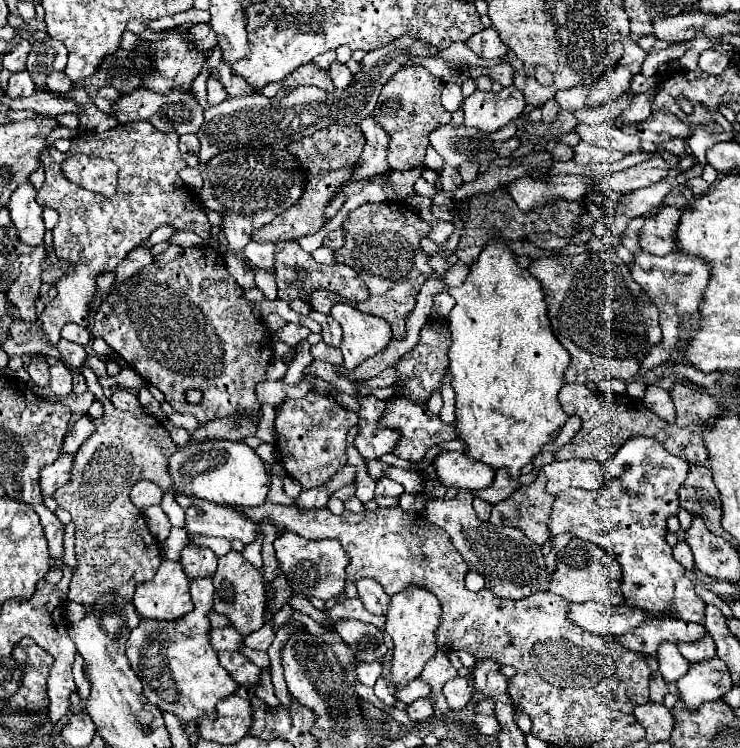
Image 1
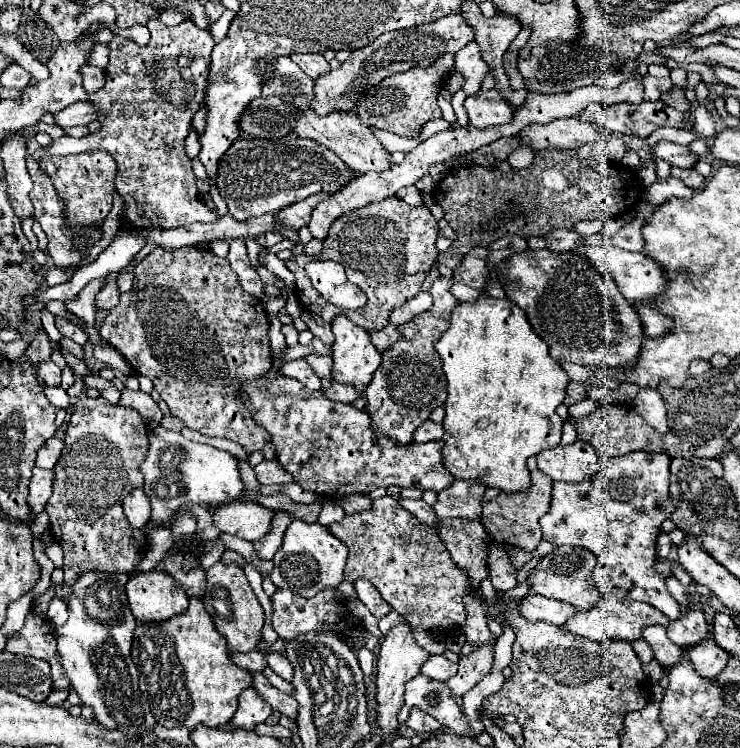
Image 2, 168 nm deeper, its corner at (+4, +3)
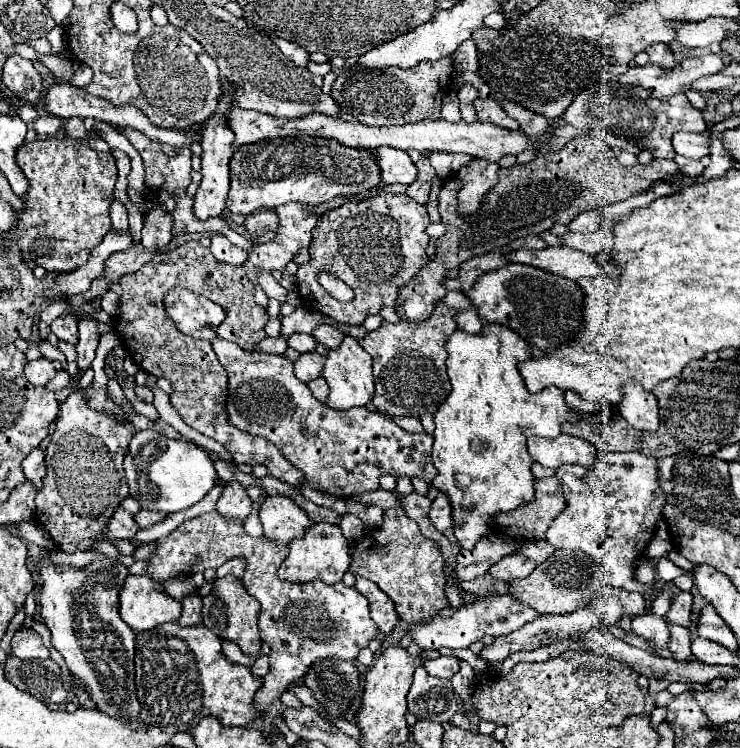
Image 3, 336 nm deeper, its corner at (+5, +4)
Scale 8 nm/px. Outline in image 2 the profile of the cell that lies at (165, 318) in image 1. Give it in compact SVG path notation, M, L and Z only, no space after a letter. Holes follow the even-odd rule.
M155 247L151 255L135 267L133 289L123 293L119 305L107 313L99 335L123 353L135 373L147 375L153 381L161 399L169 405L171 415L179 417L189 429L207 437L231 439L247 453L253 453L263 451L271 437L251 419L251 413L243 401L239 401L239 383L253 381L271 369L267 329L269 319L261 301L241 289L227 259L213 255L209 249L201 251L197 247L181 247L177 251L165 251Z

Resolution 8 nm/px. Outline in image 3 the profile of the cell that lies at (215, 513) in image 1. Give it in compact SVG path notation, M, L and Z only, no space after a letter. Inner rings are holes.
M268 496L258 508L258 518L264 526L264 536L282 544L302 536L304 530L312 526L306 512L286 496Z

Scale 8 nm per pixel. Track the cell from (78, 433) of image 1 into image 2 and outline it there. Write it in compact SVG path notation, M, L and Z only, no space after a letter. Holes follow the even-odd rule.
M59 437L49 439L43 447L39 447L35 465L41 467L41 469L53 469L59 455L61 455L61 449L63 449L63 439L59 439Z

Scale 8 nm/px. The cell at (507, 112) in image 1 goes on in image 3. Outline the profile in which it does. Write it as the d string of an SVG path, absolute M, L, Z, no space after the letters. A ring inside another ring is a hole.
M476 98L474 108L476 108L476 116L478 116L480 122L490 122L490 124L496 124L496 126L502 126L502 128L508 128L508 130L520 128L520 124L516 120L512 120L494 98L486 98L486 100Z

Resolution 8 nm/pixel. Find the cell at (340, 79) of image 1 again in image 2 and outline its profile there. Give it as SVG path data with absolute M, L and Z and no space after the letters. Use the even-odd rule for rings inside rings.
M293 53L289 55L311 79L317 79L319 75L325 75L327 71L331 71L329 63L325 61L325 57L321 53Z

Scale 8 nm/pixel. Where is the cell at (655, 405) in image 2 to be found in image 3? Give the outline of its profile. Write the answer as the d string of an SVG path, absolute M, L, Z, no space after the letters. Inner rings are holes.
M640 382L624 384L624 400L620 402L620 414L628 420L630 426L636 426L638 430L658 430L660 416L656 396L652 392L646 392Z

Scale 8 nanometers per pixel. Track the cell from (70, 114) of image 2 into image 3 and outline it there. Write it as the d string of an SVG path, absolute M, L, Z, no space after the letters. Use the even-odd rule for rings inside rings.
M46 114L46 116L40 116L40 118L34 122L34 130L36 130L38 134L44 132L44 134L48 134L48 136L56 136L56 134L64 128L66 122L68 122L68 120L60 118L60 116L50 116L50 114Z

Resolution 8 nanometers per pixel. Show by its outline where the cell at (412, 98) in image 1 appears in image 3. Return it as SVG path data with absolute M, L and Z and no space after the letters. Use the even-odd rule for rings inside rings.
M356 58L346 60L342 72L332 84L332 98L340 102L342 110L354 116L358 122L368 126L396 126L404 122L418 122L424 118L438 120L440 104L446 94L446 86L450 84L450 58L442 58L436 62L420 62L408 70L362 70L354 68Z

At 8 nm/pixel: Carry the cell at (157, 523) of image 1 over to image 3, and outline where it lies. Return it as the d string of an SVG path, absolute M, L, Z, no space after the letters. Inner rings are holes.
M140 430L124 458L124 470L130 486L130 496L134 496L142 508L156 512L178 512L196 502L200 502L218 482L218 472L214 468L212 456L186 440L164 438L156 430Z

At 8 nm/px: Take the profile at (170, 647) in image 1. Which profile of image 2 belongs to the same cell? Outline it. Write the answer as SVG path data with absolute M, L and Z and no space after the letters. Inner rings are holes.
M197 597L190 598L187 611L177 617L159 623L139 623L135 629L131 655L133 663L139 669L139 687L145 695L145 701L149 703L155 721L163 727L183 725L189 731L193 731L201 723L207 727L225 727L237 711L239 693L253 683L249 671L237 667L229 659L225 637L215 629L211 617L205 613L203 601Z

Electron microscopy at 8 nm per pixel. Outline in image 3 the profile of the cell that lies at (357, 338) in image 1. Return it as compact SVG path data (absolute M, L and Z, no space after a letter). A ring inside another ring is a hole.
M344 336L342 344L334 350L328 350L328 358L324 362L322 376L328 382L330 396L328 406L336 410L346 410L354 406L366 406L374 396L374 376L372 376L372 358L370 354L360 346L360 342L352 336Z

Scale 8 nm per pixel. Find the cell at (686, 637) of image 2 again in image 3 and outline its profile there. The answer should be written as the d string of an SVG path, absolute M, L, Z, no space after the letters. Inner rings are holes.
M678 592L674 596L670 612L666 614L666 622L682 626L682 628L690 628L690 616L692 616L692 594Z

